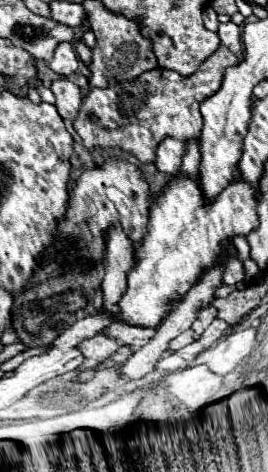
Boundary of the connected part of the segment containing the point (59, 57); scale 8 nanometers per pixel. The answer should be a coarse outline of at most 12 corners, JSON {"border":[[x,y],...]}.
{"border":[[60,42],[48,64],[56,74],[70,76],[78,58],[70,42]]}

